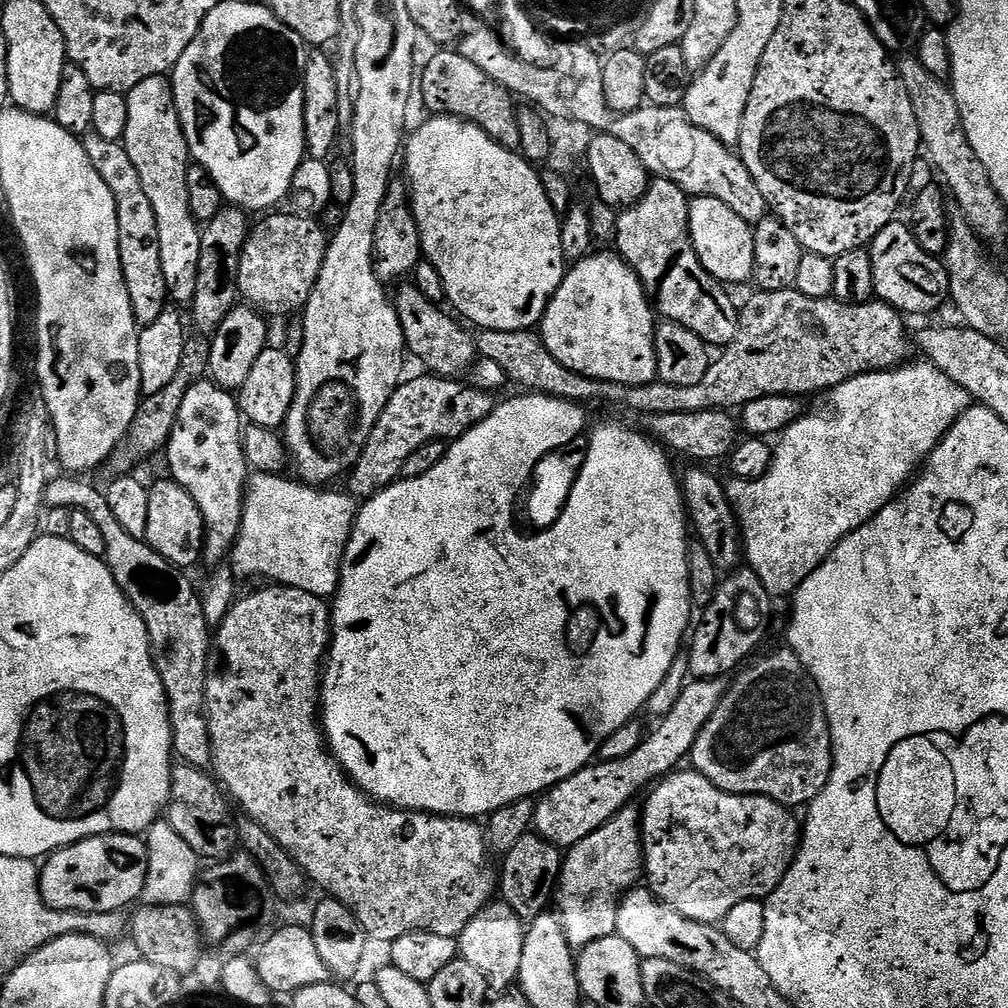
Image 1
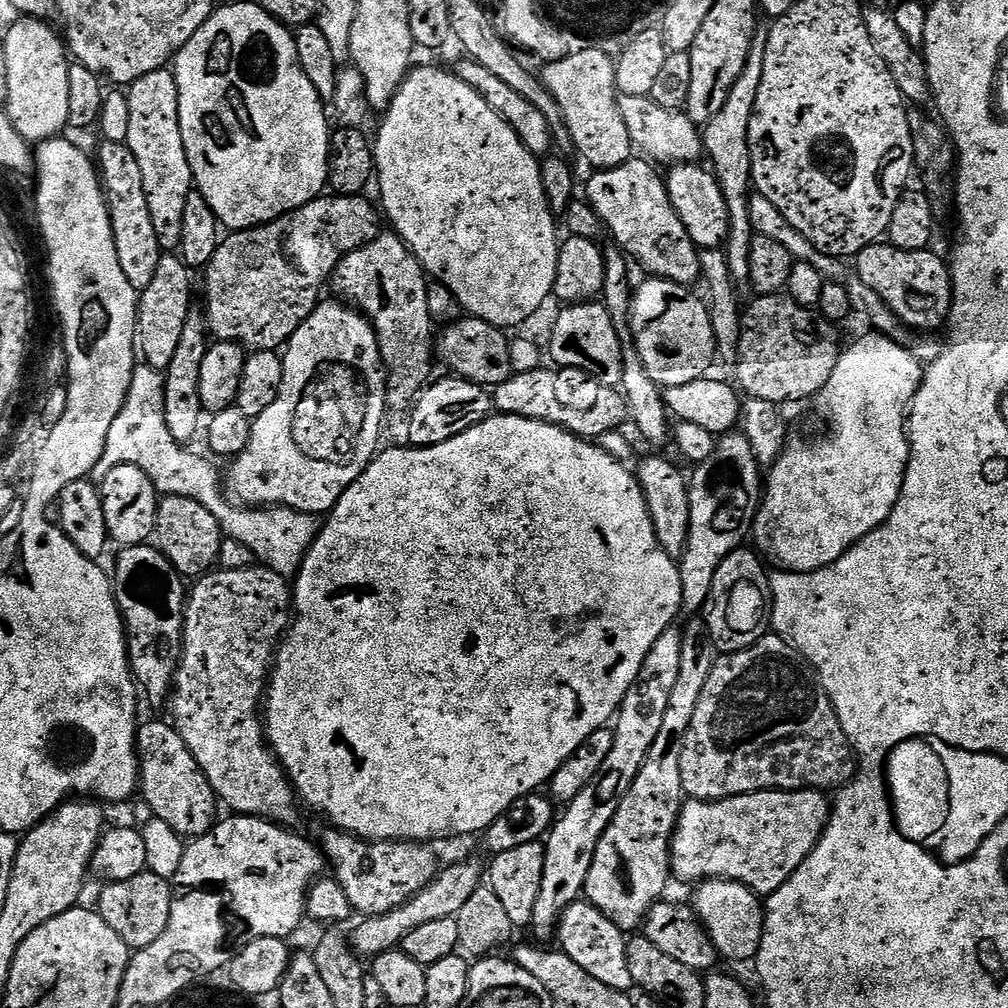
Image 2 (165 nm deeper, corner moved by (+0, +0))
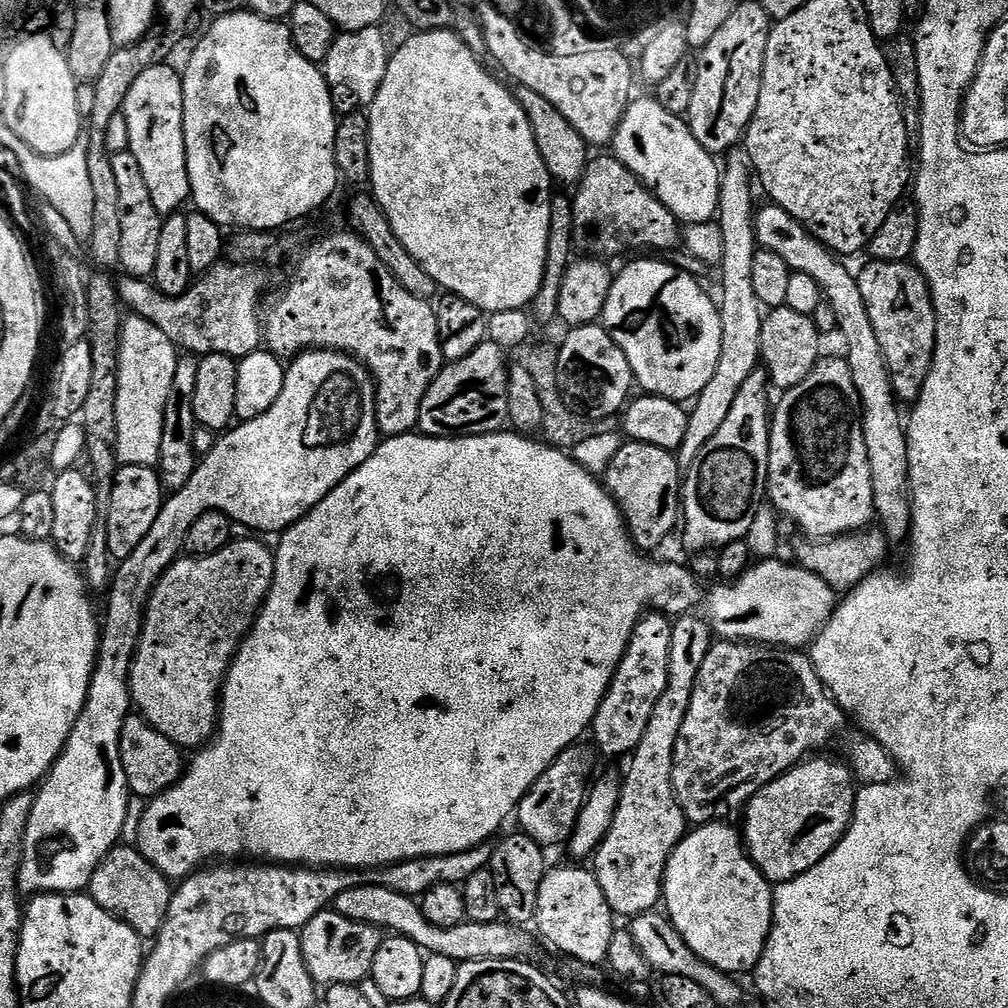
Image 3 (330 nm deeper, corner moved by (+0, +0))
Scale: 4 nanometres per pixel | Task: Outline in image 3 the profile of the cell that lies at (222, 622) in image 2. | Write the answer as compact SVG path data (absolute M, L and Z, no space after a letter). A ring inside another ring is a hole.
M233 539L232 543L225 546L225 548L209 556L188 554L183 558L177 559L176 563L172 564L160 575L159 582L153 586L152 594L148 597L148 608L144 611L144 633L138 642L138 650L130 670L132 702L138 709L139 715L143 716L150 726L154 726L162 734L166 734L166 738L170 738L184 750L189 750L188 748L192 748L191 750L199 749L201 746L209 743L212 737L215 736L220 719L220 689L224 687L224 677L228 674L228 667L232 664L233 656L240 649L240 641L252 629L256 615L260 613L260 608L263 606L265 598L268 597L269 590L272 589L274 566L276 565L273 549L271 547L267 548L260 541L263 539L252 539L256 540Z

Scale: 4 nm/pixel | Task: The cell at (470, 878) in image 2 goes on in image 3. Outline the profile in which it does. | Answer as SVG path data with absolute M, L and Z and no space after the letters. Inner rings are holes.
M334 910L319 912L300 932L302 954L306 958L306 966L313 980L320 986L333 984L359 985L360 979L367 977L372 970L374 954L378 954L378 946L382 932L371 924L354 922Z

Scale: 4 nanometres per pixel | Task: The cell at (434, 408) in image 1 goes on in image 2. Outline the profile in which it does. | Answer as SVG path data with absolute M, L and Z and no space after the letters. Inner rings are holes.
M541 366L526 373L513 372L512 377L494 388L494 408L497 413L505 416L521 416L538 422L553 424L559 428L567 428L581 439L597 440L604 433L623 429L630 420L629 406L624 394L611 385L601 383L589 372L576 368L553 368Z

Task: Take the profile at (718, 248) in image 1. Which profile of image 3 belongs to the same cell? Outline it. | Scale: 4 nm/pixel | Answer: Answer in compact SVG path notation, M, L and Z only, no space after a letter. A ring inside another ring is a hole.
M655 98L633 99L624 112L624 120L618 126L610 148L616 159L621 160L645 188L659 198L662 206L666 206L681 225L717 219L722 168L717 157L694 138L685 117L662 110Z

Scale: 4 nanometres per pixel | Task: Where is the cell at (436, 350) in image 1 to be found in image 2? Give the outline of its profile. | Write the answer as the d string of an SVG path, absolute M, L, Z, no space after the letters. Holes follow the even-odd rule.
M461 318L445 327L444 333L434 340L434 356L448 367L447 371L462 380L475 384L495 386L512 377L510 350L511 343L505 329L495 328L490 322L475 318Z

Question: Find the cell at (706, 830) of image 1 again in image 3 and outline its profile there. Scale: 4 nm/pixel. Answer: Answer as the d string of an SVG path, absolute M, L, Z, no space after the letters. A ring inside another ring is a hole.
M816 758L805 759L755 792L742 812L744 847L773 885L785 884L818 866L834 850L852 821L858 784L851 767L836 760L812 759Z

